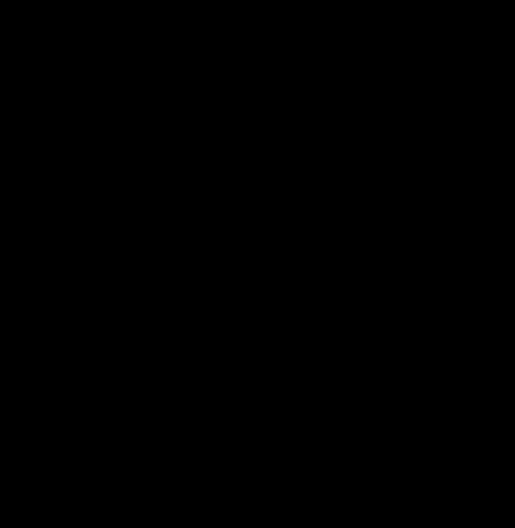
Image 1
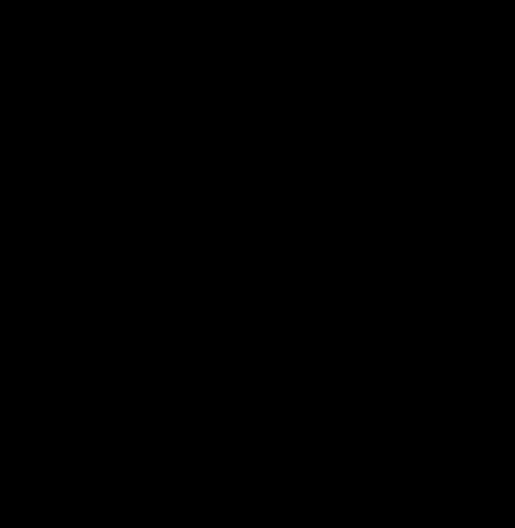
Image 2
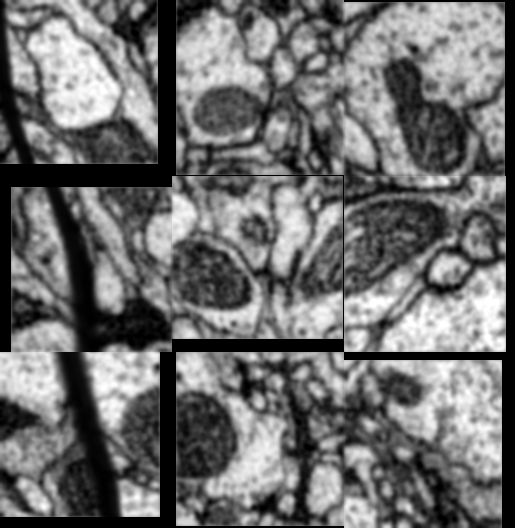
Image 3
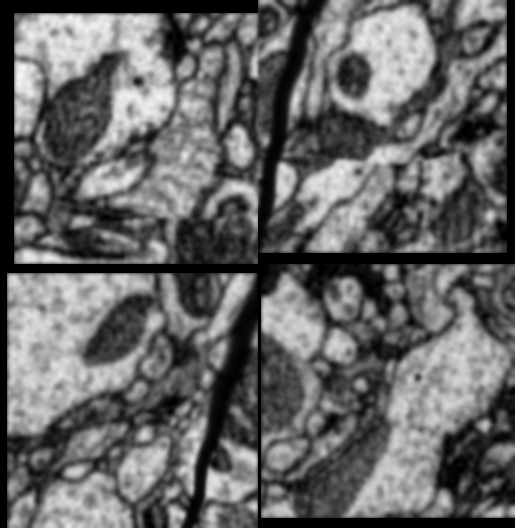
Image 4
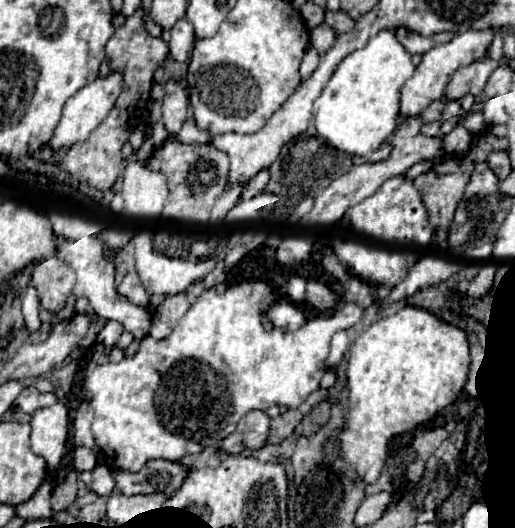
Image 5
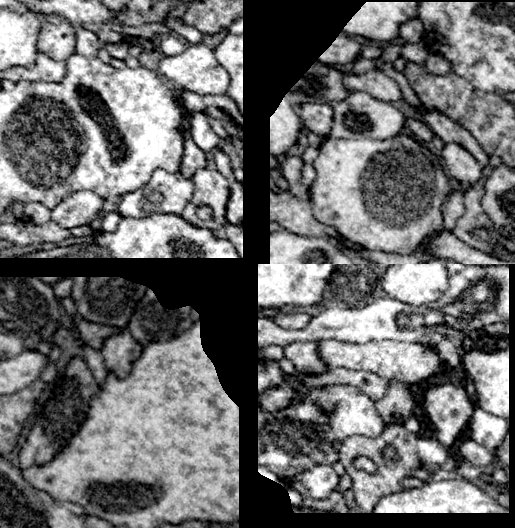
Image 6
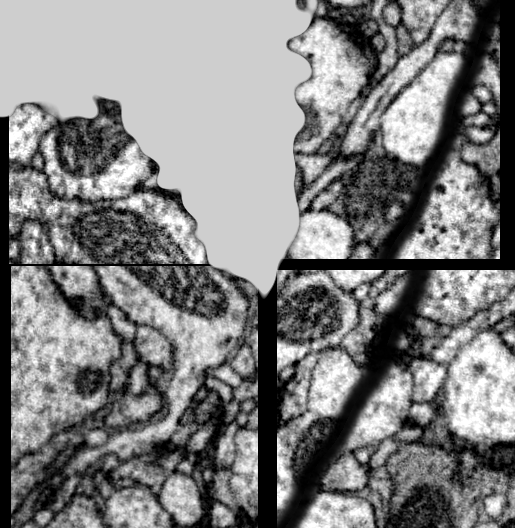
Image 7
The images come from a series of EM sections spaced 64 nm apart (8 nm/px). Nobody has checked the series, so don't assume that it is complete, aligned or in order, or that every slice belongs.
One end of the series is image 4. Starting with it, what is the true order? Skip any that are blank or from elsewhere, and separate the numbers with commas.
4, 6, 5, 3, 7

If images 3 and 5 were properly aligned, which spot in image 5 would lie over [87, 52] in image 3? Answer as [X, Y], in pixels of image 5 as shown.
[351, 67]

